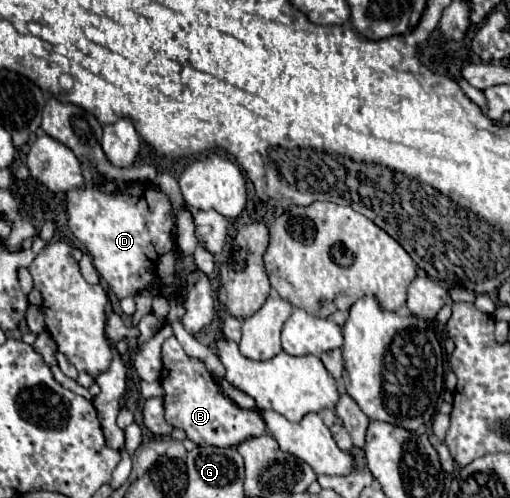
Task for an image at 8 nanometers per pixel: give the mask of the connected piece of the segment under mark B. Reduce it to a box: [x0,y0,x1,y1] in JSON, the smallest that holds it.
[162,335,266,447]

